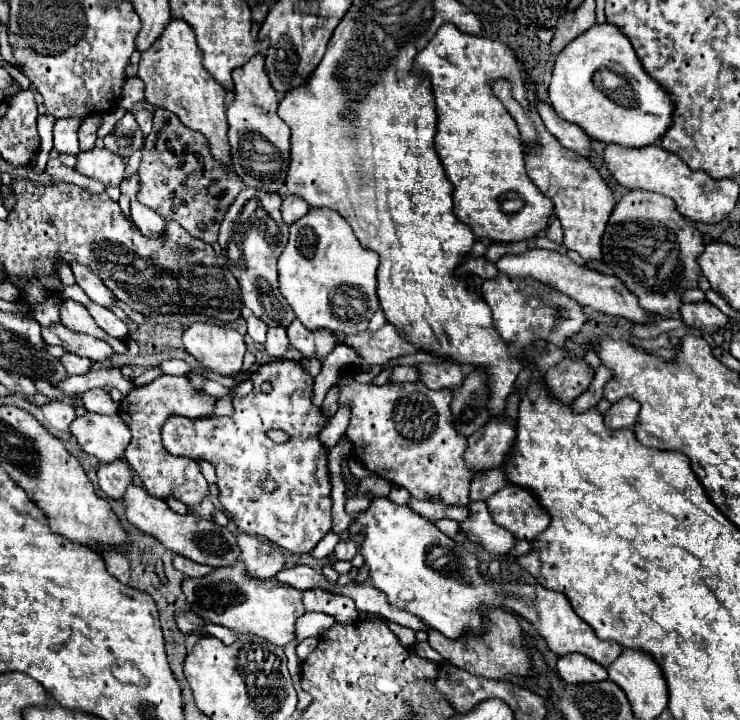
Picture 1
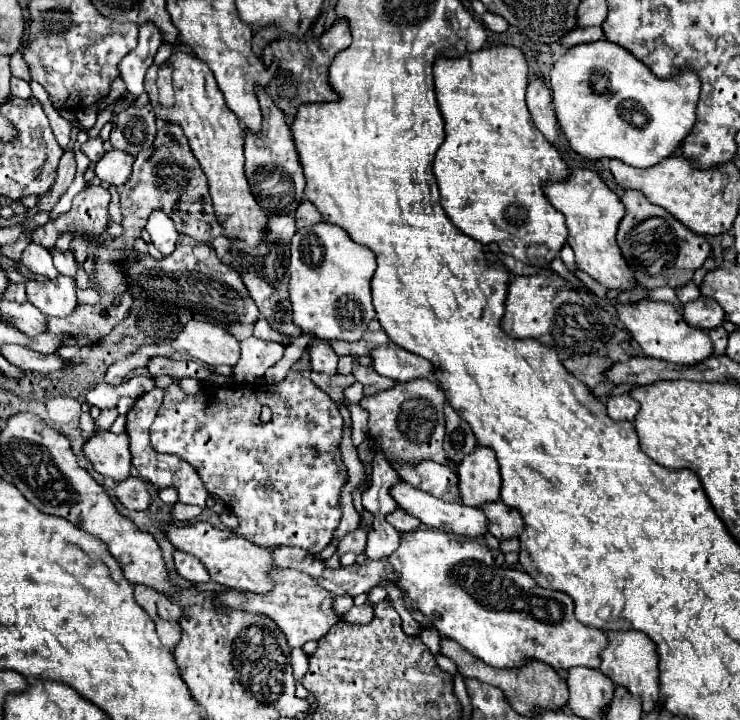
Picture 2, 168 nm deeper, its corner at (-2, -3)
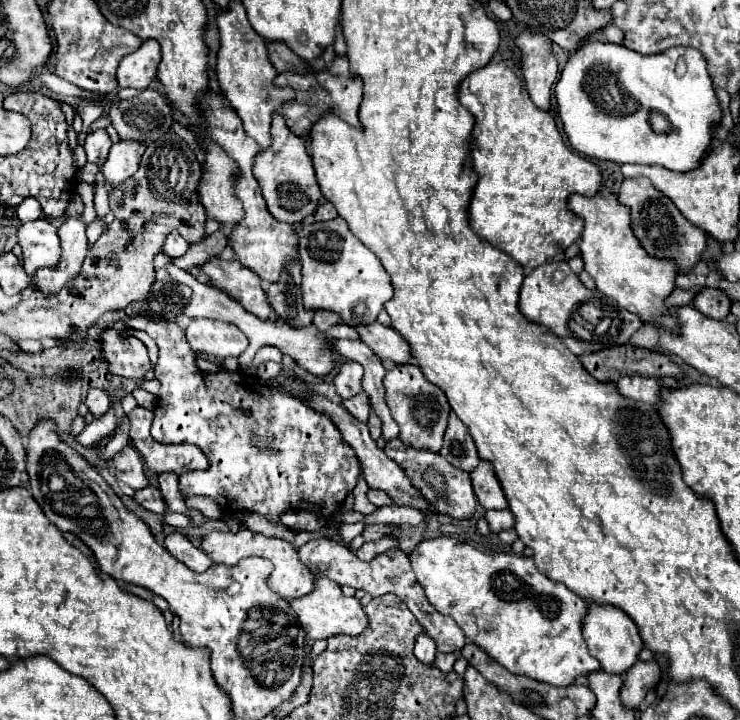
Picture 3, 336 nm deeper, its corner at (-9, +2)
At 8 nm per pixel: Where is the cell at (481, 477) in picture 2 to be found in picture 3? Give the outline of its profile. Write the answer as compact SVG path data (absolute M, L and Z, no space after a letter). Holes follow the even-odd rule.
M482 459L478 463L478 467L472 469L470 477L472 477L474 493L484 509L506 509L508 507L508 501L506 501L504 491L498 483L498 477L496 477L492 463Z

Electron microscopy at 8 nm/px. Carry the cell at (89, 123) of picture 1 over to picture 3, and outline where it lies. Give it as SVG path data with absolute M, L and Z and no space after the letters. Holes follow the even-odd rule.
M96 129L92 133L86 135L86 143L84 143L84 149L86 149L86 155L88 155L88 161L96 163L96 165L104 165L106 161L106 155L112 147L112 141L106 133L106 129Z

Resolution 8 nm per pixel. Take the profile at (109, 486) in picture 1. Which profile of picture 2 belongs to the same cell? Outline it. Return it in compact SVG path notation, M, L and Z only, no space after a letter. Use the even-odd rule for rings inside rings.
M127 478L119 482L115 486L115 494L127 510L147 510L151 504L147 486L141 478Z

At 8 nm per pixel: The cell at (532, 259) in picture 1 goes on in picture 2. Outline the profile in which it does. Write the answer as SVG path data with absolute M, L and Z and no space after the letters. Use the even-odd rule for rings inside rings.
M637 302L637 304L613 304L619 314L619 320L631 330L635 342L643 348L643 352L651 358L667 360L673 364L695 366L709 356L713 356L713 342L709 340L705 330L689 326L683 318L683 312L671 302Z

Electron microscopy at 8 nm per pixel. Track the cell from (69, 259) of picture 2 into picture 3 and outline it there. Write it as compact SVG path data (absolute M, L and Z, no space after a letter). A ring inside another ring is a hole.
M40 217L18 229L18 243L24 251L24 271L32 275L38 267L56 267L62 257L58 221Z

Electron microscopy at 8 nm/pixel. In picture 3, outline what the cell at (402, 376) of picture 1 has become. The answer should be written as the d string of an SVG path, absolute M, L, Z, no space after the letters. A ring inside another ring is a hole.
M360 391L358 395L354 395L352 399L346 399L346 403L344 403L344 407L358 419L358 421L362 421L362 423L368 423L368 415L370 415L370 397L364 393L364 391Z

